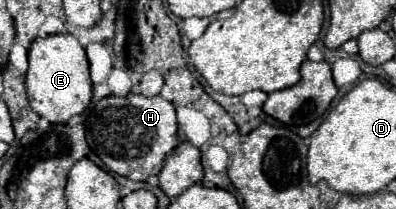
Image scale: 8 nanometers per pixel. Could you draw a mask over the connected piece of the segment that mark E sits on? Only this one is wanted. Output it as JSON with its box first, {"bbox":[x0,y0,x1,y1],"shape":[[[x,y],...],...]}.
{"bbox":[25,34,91,122],"shape":[[[49,34],[37,38],[29,48],[29,68],[25,72],[31,108],[49,122],[67,122],[81,114],[91,100],[89,58],[79,40],[71,34]]]}

